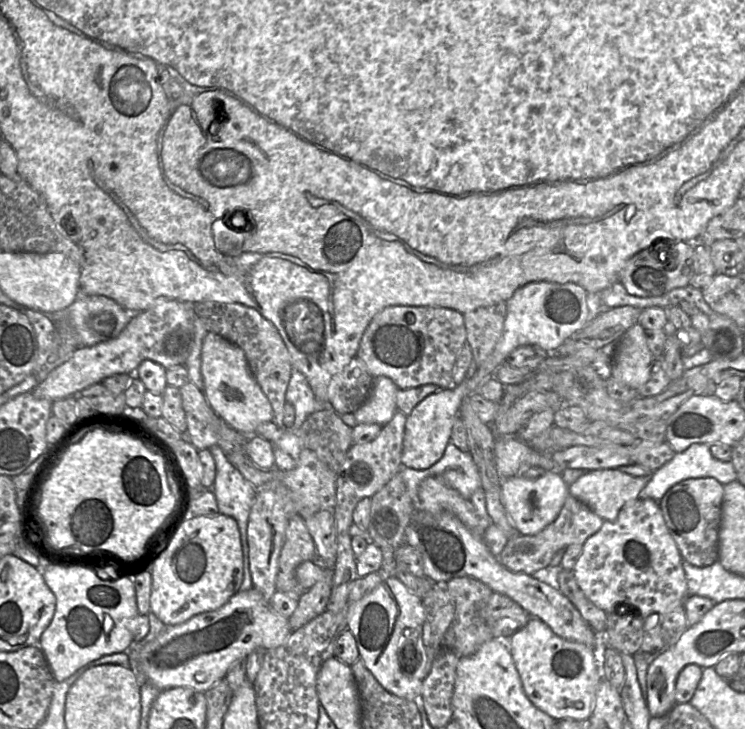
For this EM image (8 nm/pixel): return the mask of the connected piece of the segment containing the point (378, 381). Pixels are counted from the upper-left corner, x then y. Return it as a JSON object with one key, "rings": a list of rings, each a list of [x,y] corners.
{"rings":[[[386,376],[373,377],[370,394],[354,412],[357,424],[386,425],[398,411],[396,406],[396,384]]]}

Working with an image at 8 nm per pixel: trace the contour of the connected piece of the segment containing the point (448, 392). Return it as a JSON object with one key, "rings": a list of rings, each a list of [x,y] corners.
{"rings":[[[465,379],[460,385],[453,385],[449,389],[442,389],[438,392],[427,396],[422,400],[407,416],[404,432],[403,451],[401,464],[403,467],[409,467],[416,470],[425,470],[436,464],[443,456],[446,446],[450,442],[452,427],[459,415],[460,405],[465,398],[466,386],[469,379]]]}

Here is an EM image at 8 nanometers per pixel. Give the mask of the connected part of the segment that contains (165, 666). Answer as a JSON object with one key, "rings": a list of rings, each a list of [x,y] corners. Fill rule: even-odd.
{"rings":[[[253,587],[237,592],[217,610],[195,615],[179,625],[166,626],[157,638],[139,649],[139,666],[147,680],[161,691],[185,687],[204,693],[223,679],[236,661],[246,659],[257,649],[268,651],[282,645],[291,633],[288,619],[277,614],[263,595]]]}

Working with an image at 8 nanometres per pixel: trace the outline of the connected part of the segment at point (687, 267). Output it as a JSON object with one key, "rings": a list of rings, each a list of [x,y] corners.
{"rings":[[[659,238],[654,245],[633,255],[623,266],[618,281],[630,295],[637,297],[662,296],[674,288],[688,286],[695,274],[695,249],[679,239]]]}

